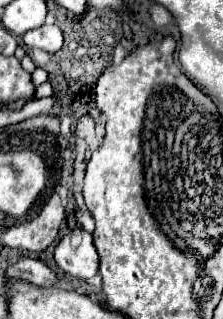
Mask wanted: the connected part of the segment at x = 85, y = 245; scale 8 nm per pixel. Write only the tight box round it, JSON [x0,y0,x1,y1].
[55,228,99,280]

